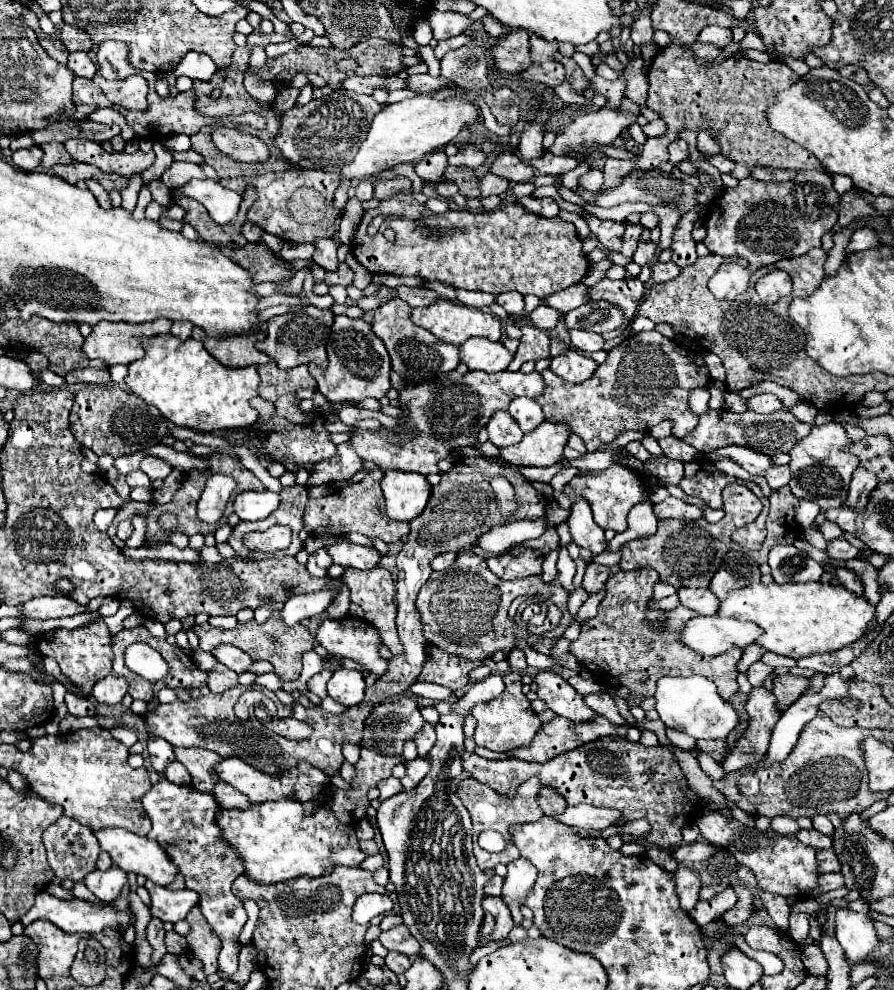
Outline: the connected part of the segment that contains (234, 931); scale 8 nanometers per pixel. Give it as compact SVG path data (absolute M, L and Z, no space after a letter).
M147 738L147 750L149 750L153 769L161 775L161 780L153 784L149 792L141 796L141 806L145 808L153 828L149 832L149 840L157 840L161 848L169 854L169 858L177 864L179 872L185 876L185 884L189 890L199 892L199 908L203 916L209 920L211 928L219 936L223 948L219 952L219 972L223 974L235 974L237 972L237 956L239 956L239 932L247 922L247 912L243 908L243 902L237 900L231 892L231 884L237 876L243 874L243 864L237 852L225 844L219 834L221 830L215 824L215 814L219 812L219 804L215 802L213 794L197 792L191 786L177 786L171 784L163 775L166 766L175 761L174 748L161 738Z

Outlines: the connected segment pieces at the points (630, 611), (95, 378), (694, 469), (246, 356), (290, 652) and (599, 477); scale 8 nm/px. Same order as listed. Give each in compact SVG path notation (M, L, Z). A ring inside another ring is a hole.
M637 568L631 572L615 572L607 580L607 594L603 602L599 604L599 614L585 622L581 626L581 634L575 642L569 644L569 652L577 656L579 664L587 668L593 678L607 686L627 686L631 696L627 698L629 704L639 706L645 698L655 694L655 682L663 676L705 676L711 682L715 682L719 696L729 700L737 690L737 662L743 654L739 648L731 648L729 652L723 652L719 656L705 656L699 652L693 652L681 640L677 634L684 624L695 618L697 614L682 605L667 612L668 619L665 622L668 632L649 630L643 616L647 610L647 600L653 598L653 586L659 582L659 576L653 568ZM641 678L647 678L645 684L641 684Z
M83 368L83 370L73 370L65 376L65 382L67 384L77 384L77 382L83 382L83 384L109 384L111 382L111 376L109 376L109 370L101 370L101 368Z
M695 460L685 464L685 476L679 482L679 488L689 494L701 498L709 508L723 508L721 490L729 484L729 476L717 472L713 462Z
M193 328L191 336L201 340L205 344L205 350L213 358L217 358L223 366L229 366L229 368L259 366L259 364L267 364L271 360L265 352L259 352L255 348L255 342L259 338L257 332L225 336L225 338L213 338L213 336L207 336L201 328Z
M273 612L269 616L269 620L263 622L263 624L257 624L255 620L249 620L249 622L237 624L231 630L213 628L211 624L197 624L193 628L193 632L199 636L201 650L209 652L217 644L233 644L233 646L245 650L253 660L267 660L267 662L271 662L273 668L275 668L275 674L281 680L297 680L299 678L299 672L301 672L301 656L303 656L303 652L313 650L313 644L315 644L313 634L307 628L303 628L301 624L295 624L295 626L283 624L279 612Z
M613 464L607 470L595 472L595 474L579 474L563 488L563 492L567 494L567 498L581 496L583 500L587 500L591 510L593 510L595 522L603 530L611 528L615 532L623 532L627 528L629 510L635 504L639 504L639 502L643 502L647 498L647 486L641 482L641 478L633 470L629 470L629 468L621 466L621 464Z

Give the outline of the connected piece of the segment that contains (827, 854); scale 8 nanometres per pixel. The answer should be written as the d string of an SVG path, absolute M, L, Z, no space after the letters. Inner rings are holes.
M817 850L817 874L825 872L841 872L841 864L837 860L837 854L829 850Z

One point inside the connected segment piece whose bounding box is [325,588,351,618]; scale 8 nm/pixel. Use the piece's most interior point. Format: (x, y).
(340, 608)

